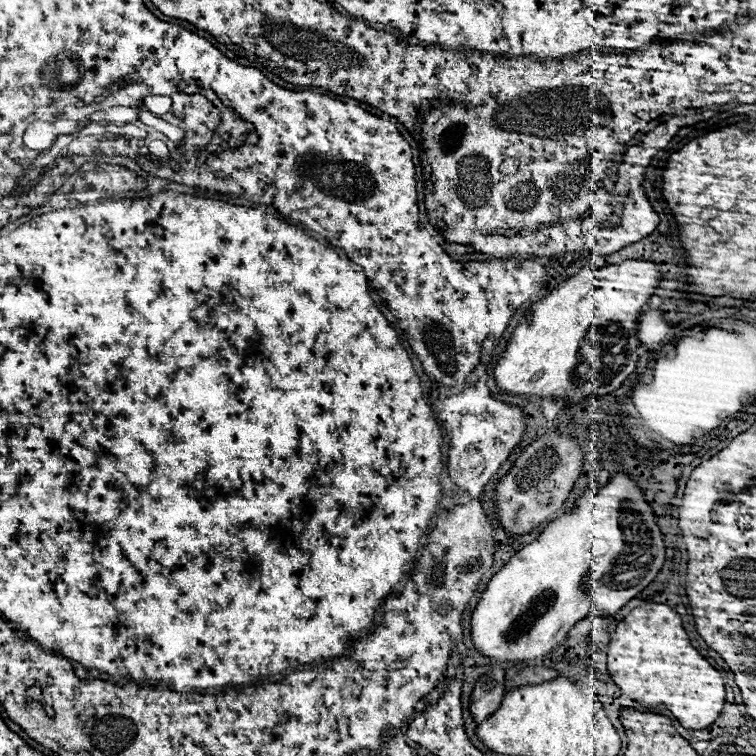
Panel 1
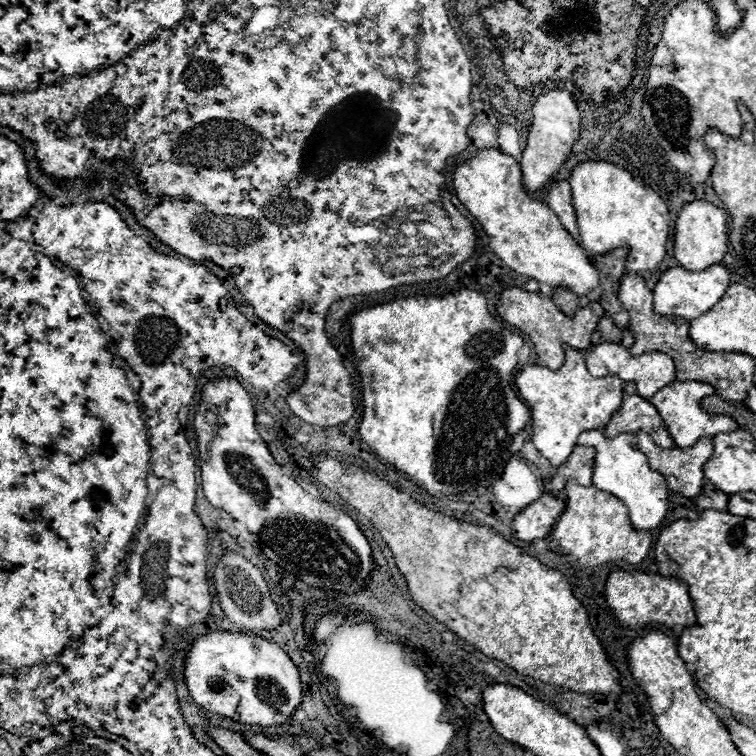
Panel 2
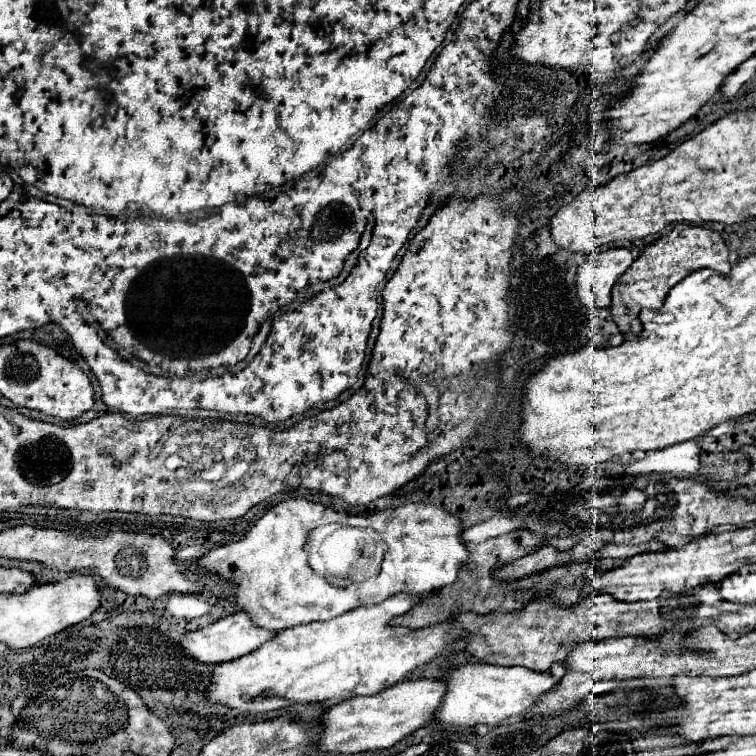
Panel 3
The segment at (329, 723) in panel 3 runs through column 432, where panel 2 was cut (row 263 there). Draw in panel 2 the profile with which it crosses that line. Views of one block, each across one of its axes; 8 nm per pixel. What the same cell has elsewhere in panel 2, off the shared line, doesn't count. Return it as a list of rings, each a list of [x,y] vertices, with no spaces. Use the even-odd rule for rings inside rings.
[[[688,202],[682,204],[682,210],[676,216],[674,226],[674,258],[686,270],[704,270],[710,264],[720,264],[728,252],[728,220],[724,210],[716,208],[710,202]]]

